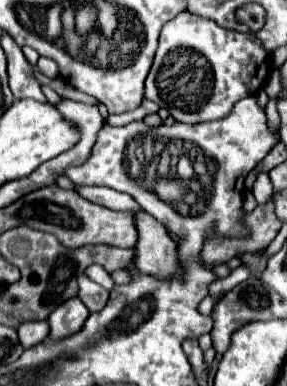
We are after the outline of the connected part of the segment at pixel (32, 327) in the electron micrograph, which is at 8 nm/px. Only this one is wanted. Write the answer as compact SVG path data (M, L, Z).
M24 322L22 326L18 326L18 336L22 340L24 348L30 348L34 344L40 344L46 340L48 336L48 324L46 322Z

